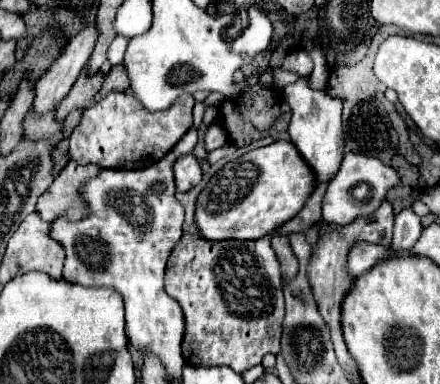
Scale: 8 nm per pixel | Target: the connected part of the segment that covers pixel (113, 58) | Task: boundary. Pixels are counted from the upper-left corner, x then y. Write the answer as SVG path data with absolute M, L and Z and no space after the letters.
M116 37L110 45L110 51L108 51L108 61L112 65L118 65L122 59L124 59L124 53L126 53L126 45L130 43L130 39L126 37Z

